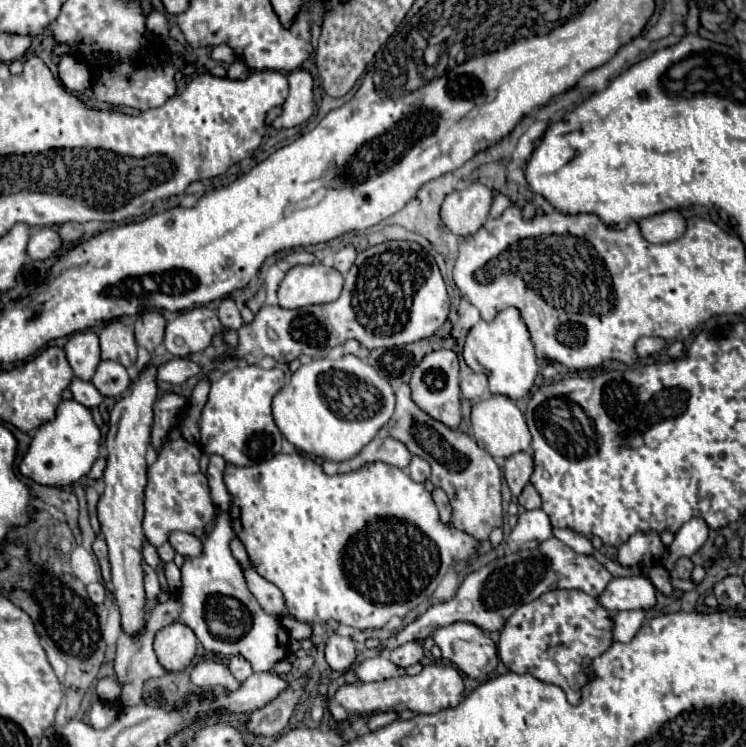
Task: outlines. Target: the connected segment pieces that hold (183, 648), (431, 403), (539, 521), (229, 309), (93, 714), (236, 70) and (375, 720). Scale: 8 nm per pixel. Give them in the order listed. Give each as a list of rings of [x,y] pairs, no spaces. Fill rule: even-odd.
[[[174,622],[158,630],[154,638],[154,650],[158,662],[168,672],[182,672],[184,668],[188,668],[188,664],[196,654],[196,648],[198,644],[194,632],[180,622]]]
[[[434,350],[428,352],[412,370],[410,378],[412,400],[434,420],[448,424],[450,428],[458,428],[460,416],[460,386],[458,386],[458,354],[454,350]]]
[[[526,510],[518,516],[518,524],[508,536],[506,544],[512,552],[536,548],[552,536],[552,526],[542,510]]]
[[[230,298],[222,300],[222,304],[218,308],[218,318],[220,318],[220,324],[224,330],[238,330],[244,324],[240,318],[240,310],[238,310],[236,302]]]
[[[98,700],[94,706],[92,706],[92,710],[90,710],[90,724],[96,728],[96,730],[100,730],[100,728],[106,728],[108,724],[112,724],[112,720],[116,718],[116,710],[108,704],[108,702],[102,702],[102,700]]]
[[[234,60],[228,68],[228,78],[232,80],[242,80],[244,76],[248,76],[248,66],[242,60]]]
[[[378,712],[378,714],[374,714],[374,716],[368,720],[368,728],[370,728],[370,730],[378,730],[378,728],[394,722],[396,718],[398,718],[396,712]]]

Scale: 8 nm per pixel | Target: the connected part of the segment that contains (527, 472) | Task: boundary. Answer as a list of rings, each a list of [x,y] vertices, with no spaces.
[[[518,452],[516,456],[510,456],[506,460],[504,476],[514,496],[518,496],[524,490],[524,486],[530,482],[532,472],[534,472],[534,462],[528,452]]]

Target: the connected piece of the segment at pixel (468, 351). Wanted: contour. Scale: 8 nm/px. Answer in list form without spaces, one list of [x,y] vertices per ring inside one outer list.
[[[506,308],[492,322],[480,320],[474,326],[468,332],[468,338],[464,344],[464,360],[474,372],[488,376],[492,394],[508,396],[512,400],[520,400],[528,396],[530,388],[534,386],[534,378],[538,374],[538,362],[536,362],[532,340],[516,308]]]

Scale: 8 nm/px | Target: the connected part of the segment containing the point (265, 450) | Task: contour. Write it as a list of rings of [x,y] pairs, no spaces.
[[[260,366],[234,368],[226,372],[220,380],[214,380],[208,402],[202,410],[202,450],[210,454],[220,454],[234,466],[252,466],[276,456],[282,446],[282,434],[270,414],[270,402],[282,386],[284,372],[280,368],[264,370]]]

